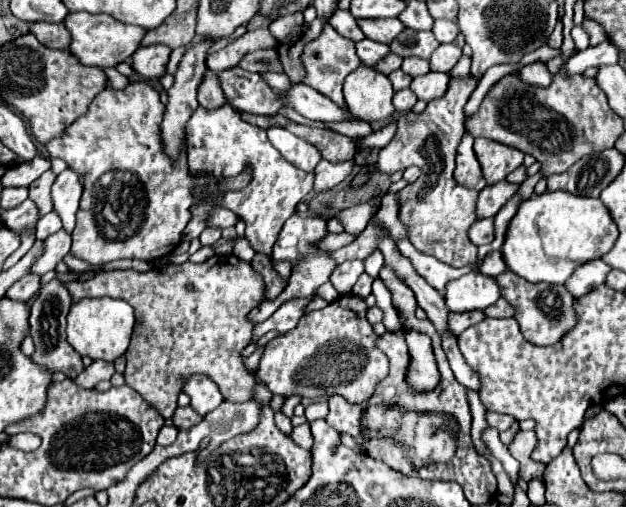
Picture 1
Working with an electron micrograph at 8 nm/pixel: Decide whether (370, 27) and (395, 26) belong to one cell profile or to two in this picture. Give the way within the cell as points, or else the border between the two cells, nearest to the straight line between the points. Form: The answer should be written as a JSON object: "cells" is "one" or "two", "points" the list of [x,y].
{"cells":"one","points":[[382,31]]}

